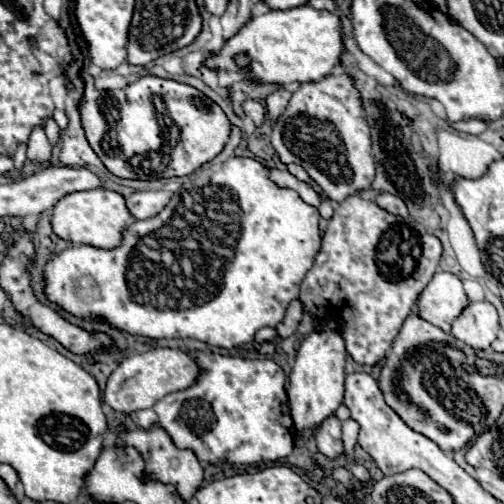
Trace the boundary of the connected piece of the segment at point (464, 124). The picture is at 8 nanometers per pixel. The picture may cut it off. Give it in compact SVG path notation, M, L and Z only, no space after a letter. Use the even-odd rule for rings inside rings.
M478 119L460 121L460 122L451 124L451 126L460 132L470 133L473 135L481 134L487 129L487 124Z

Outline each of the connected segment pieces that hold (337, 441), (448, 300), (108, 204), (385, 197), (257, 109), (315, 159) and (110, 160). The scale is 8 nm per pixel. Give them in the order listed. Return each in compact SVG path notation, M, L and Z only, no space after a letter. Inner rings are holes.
M332 415L324 421L324 425L316 431L316 443L318 451L326 455L328 459L338 459L344 453L344 443L342 443L342 423Z
M440 271L418 297L418 317L450 333L452 321L464 305L468 305L468 297L462 289L462 281L452 273Z
M90 189L90 191L76 191L62 197L52 209L52 231L70 243L84 243L94 245L100 249L114 249L120 245L120 235L126 223L130 221L130 213L126 209L124 197L116 191L108 189Z
M380 193L376 197L376 205L380 205L384 211L388 213L394 213L394 215L400 215L400 217L408 217L408 209L406 209L406 203L398 197L398 195L392 195L392 193Z
M248 99L248 101L242 103L242 109L244 109L244 113L246 113L256 125L260 125L260 123L264 121L264 107L262 107L258 101Z
M344 73L316 83L302 83L272 129L272 147L284 165L298 163L332 201L344 201L374 181L370 129L360 109L360 93Z
M82 69L81 78L84 81L84 95L78 103L82 127L86 131L86 139L92 145L94 153L106 165L110 173L124 179L162 179L162 177L182 177L194 173L206 161L214 159L226 145L230 135L230 121L224 111L208 99L198 89L160 77L140 77L138 81L126 85L124 89L116 91L96 91L92 85L92 77L87 69ZM168 129L168 145L162 145L162 131Z

